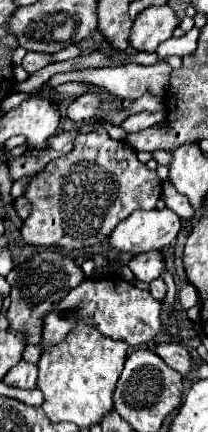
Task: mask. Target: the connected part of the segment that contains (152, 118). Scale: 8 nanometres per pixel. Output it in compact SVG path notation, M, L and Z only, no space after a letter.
M141 112L141 114L135 114L131 118L127 118L127 122L123 122L123 130L125 132L139 132L139 130L145 130L145 128L151 128L151 126L157 126L165 120L165 112Z

